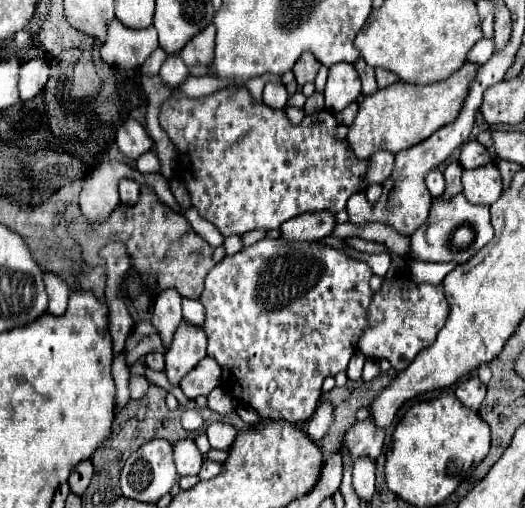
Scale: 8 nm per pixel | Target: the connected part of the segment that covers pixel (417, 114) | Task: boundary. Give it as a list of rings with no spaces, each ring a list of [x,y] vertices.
[[[466,62],[446,80],[426,86],[416,86],[398,80],[388,88],[378,90],[374,96],[364,98],[358,116],[348,132],[350,148],[358,158],[370,158],[376,150],[390,150],[396,154],[414,144],[420,144],[436,130],[440,130],[446,124],[452,124],[458,118],[468,96],[466,92],[470,92],[470,84],[478,74],[478,68],[480,66],[474,62]]]

